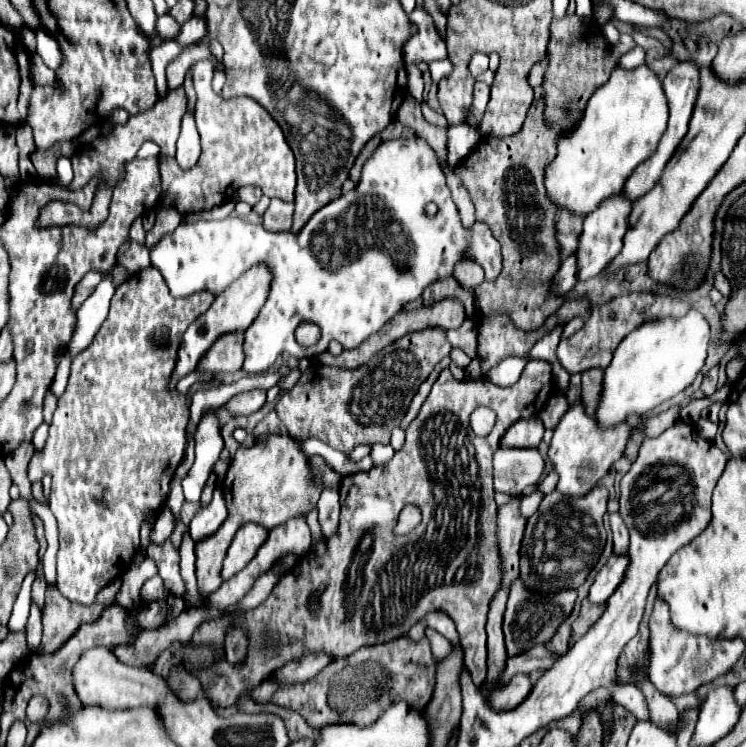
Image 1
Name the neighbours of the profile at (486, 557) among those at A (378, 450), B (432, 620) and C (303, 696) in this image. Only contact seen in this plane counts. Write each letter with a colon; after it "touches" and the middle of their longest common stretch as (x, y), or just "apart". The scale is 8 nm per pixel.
A: touches (387, 461)
B: touches (449, 618)
C: touches (369, 646)

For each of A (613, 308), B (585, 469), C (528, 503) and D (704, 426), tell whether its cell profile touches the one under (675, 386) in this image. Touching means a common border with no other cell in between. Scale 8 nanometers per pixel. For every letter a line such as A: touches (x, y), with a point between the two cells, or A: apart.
A: touches (638, 327)
B: touches (611, 425)
C: apart
D: apart

